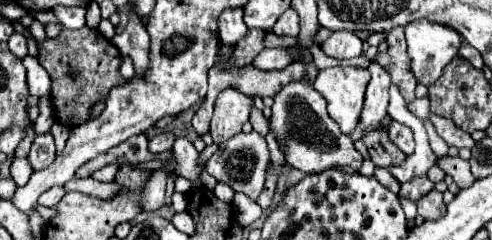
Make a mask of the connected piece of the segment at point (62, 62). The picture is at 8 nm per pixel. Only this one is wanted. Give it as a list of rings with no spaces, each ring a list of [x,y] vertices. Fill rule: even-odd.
[[[88,25],[76,31],[62,29],[56,39],[46,39],[40,47],[38,61],[52,77],[52,107],[56,121],[64,125],[88,121],[92,103],[108,97],[110,87],[114,87],[116,83],[124,83],[124,77],[118,71],[120,59],[120,51],[106,37],[102,37],[98,29],[92,29]],[[72,75],[76,75],[76,79],[72,79]]]

